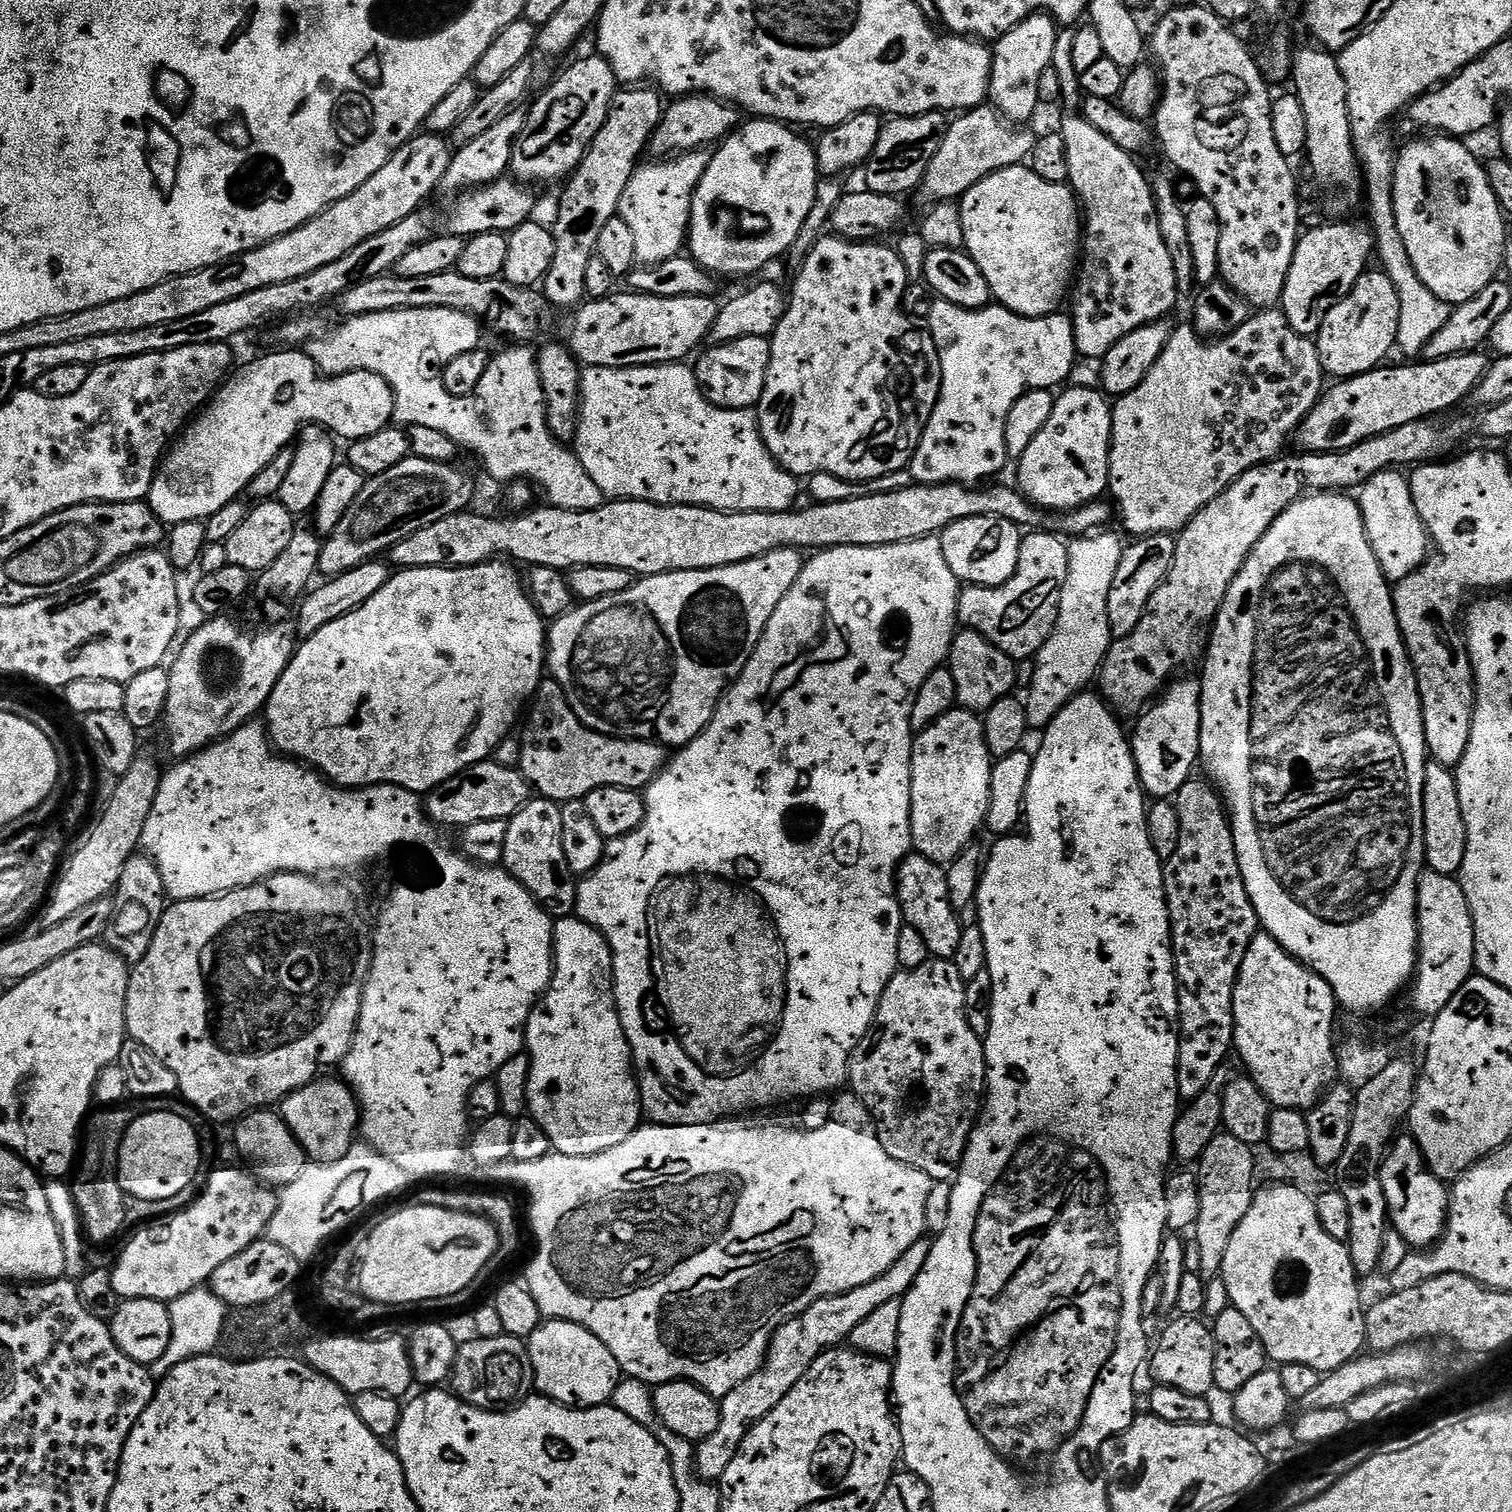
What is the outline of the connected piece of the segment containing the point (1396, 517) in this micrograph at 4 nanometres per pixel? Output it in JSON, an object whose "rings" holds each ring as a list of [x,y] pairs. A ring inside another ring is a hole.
{"rings":[[[1389,470],[1374,474],[1374,478],[1366,481],[1358,492],[1360,513],[1374,558],[1378,558],[1378,566],[1392,582],[1415,572],[1430,555],[1428,530],[1414,506],[1409,477],[1402,473],[1400,470]]]}

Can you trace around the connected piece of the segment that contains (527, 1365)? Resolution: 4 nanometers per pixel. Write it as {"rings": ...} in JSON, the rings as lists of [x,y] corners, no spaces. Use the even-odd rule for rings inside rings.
{"rings":[[[519,1336],[471,1338],[456,1349],[450,1388],[466,1404],[485,1410],[500,1410],[533,1395],[532,1363],[528,1345]]]}

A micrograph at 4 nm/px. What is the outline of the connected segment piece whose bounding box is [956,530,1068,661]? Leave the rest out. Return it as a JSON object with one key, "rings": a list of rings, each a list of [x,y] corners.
{"rings":[[[1047,530],[1029,531],[1020,541],[1016,572],[1006,583],[997,588],[968,586],[961,591],[956,607],[959,623],[965,629],[982,634],[994,646],[998,646],[998,650],[1002,650],[1015,661],[1035,657],[1054,630],[1059,598],[1067,576],[1067,552],[1068,544],[1057,533]]]}

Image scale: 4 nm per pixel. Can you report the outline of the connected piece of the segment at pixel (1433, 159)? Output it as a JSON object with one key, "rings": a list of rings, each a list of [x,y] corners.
{"rings":[[[1428,134],[1423,138],[1412,138],[1409,140],[1412,141],[1401,152],[1399,149],[1398,155],[1395,157],[1394,214],[1396,215],[1398,234],[1402,234],[1402,242],[1406,242],[1406,254],[1410,254],[1410,262],[1414,262],[1414,270],[1418,270],[1418,278],[1422,278],[1422,282],[1434,295],[1453,306],[1462,302],[1470,302],[1470,298],[1482,294],[1482,290],[1486,290],[1486,286],[1490,286],[1492,281],[1501,275],[1500,263],[1504,260],[1504,247],[1508,244],[1508,228],[1504,225],[1506,213],[1501,208],[1494,190],[1490,190],[1490,182],[1488,181],[1485,165],[1476,161],[1475,154],[1464,145],[1467,143],[1463,139],[1443,134]]]}

